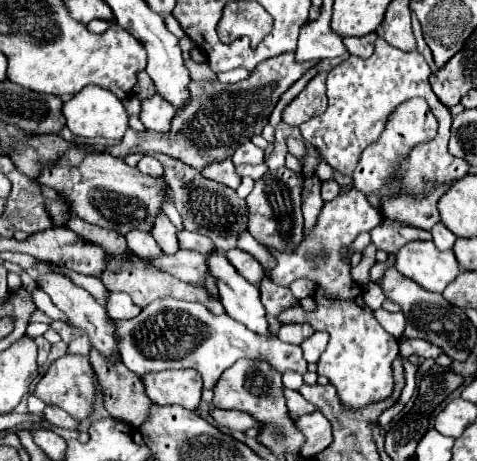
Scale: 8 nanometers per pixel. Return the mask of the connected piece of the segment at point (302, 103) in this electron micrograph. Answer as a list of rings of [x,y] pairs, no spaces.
[[[320,72],[308,82],[308,86],[290,102],[284,110],[282,120],[290,126],[300,126],[302,122],[326,112],[326,72]]]

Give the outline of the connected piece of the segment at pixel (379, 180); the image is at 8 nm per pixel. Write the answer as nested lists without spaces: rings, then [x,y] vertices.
[[[412,98],[404,104],[400,104],[388,118],[386,130],[382,132],[382,136],[378,138],[378,142],[374,142],[372,146],[368,146],[362,152],[360,164],[354,170],[354,186],[364,192],[370,194],[374,190],[378,190],[378,186],[384,186],[390,180],[390,174],[396,170],[394,166],[398,166],[398,162],[402,162],[406,158],[406,154],[420,142],[426,142],[430,138],[436,136],[436,128],[438,122],[432,116],[428,104],[422,98]]]

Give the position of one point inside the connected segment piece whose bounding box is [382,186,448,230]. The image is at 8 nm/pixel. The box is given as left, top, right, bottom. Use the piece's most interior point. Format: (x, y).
(422, 212)

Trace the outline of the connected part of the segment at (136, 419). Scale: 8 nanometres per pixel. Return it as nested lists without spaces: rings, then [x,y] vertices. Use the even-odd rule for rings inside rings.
[[[90,350],[90,362],[102,386],[104,408],[110,412],[110,416],[132,426],[146,422],[152,402],[144,392],[140,376],[126,370],[122,362],[112,366],[106,364],[106,360],[96,350]]]

